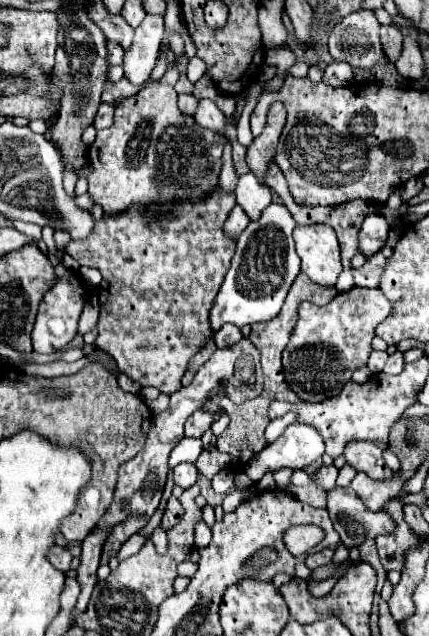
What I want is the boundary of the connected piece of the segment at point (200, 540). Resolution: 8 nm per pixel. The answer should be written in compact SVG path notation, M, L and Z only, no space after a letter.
M201 519L195 525L194 531L194 544L198 548L206 547L212 538L211 529L206 525L206 523Z

